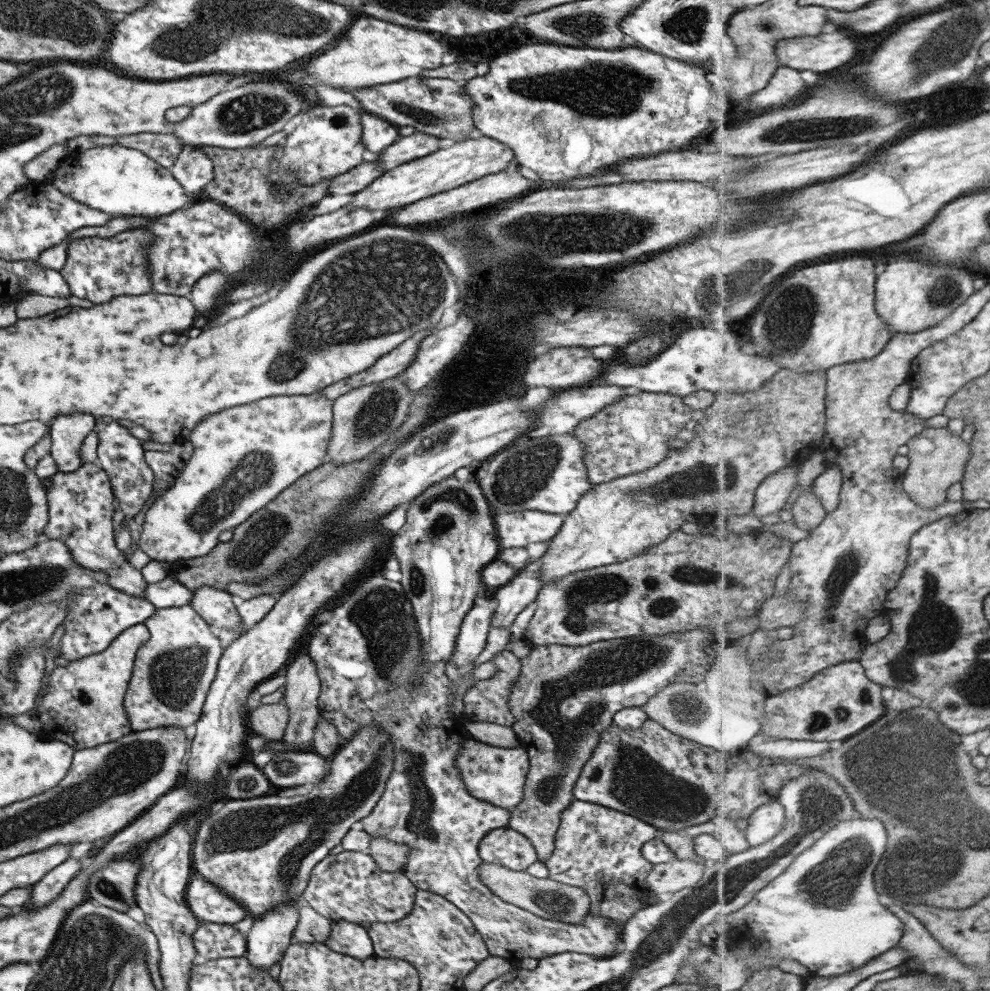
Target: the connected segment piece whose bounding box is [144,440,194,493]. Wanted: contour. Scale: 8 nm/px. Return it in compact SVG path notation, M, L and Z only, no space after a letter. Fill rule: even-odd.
M189 440L170 445L170 451L166 451L166 453L152 450L145 451L146 464L154 471L152 493L154 490L167 491L170 486L174 486L180 471L190 461L192 452L194 452L194 447L192 447L192 443Z

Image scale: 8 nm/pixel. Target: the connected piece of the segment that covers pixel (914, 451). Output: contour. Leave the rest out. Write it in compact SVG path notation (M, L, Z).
M948 427L929 428L914 437L908 444L911 450L910 469L906 472L905 488L922 508L932 510L948 501L948 488L963 483L970 460L974 458L974 446L968 433L954 435Z

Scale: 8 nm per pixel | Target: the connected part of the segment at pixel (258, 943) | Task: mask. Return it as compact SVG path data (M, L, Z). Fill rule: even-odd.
M284 901L284 904L275 906L273 909L266 911L262 916L253 920L252 930L246 938L246 958L250 964L258 970L269 972L274 964L281 962L284 951L293 943L293 932L299 919L300 903L296 901Z

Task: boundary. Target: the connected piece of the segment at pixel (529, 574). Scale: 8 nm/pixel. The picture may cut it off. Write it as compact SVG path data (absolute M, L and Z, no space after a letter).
M539 559L528 563L516 571L518 577L498 590L495 596L498 605L491 626L511 626L526 606L536 603L538 592L543 586L539 579L540 565Z

